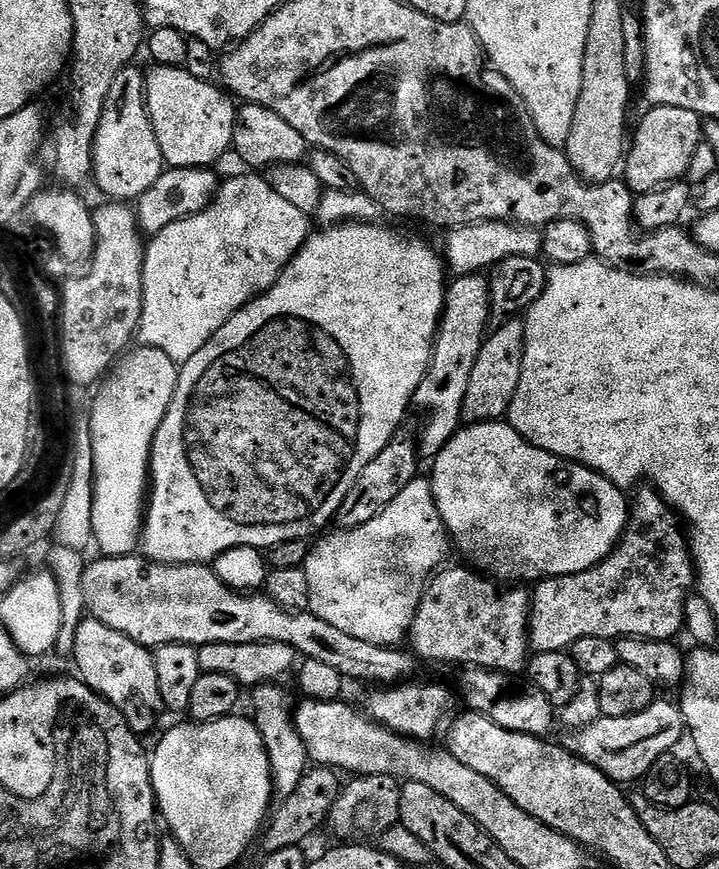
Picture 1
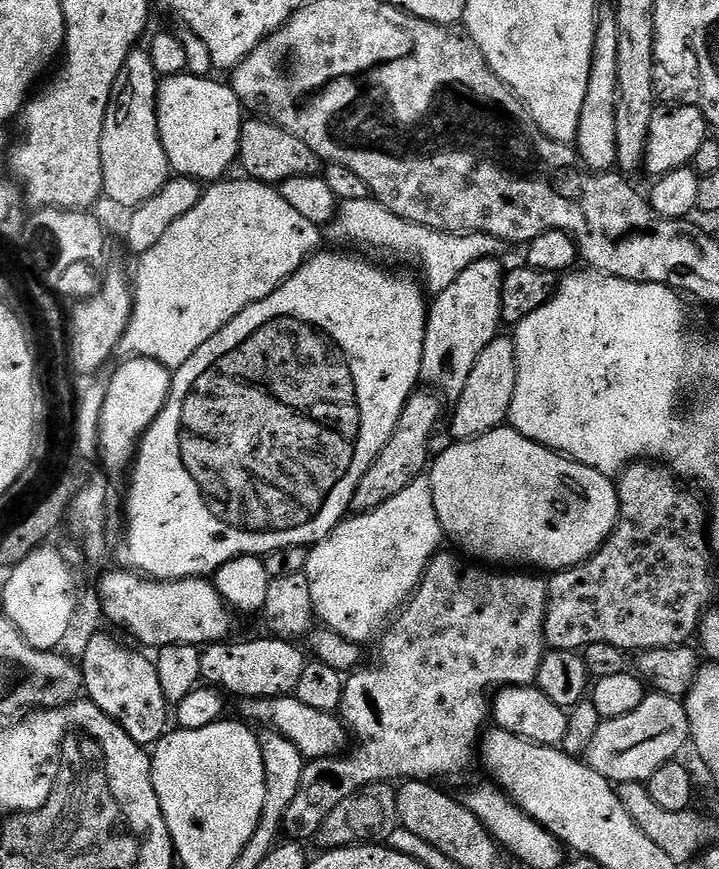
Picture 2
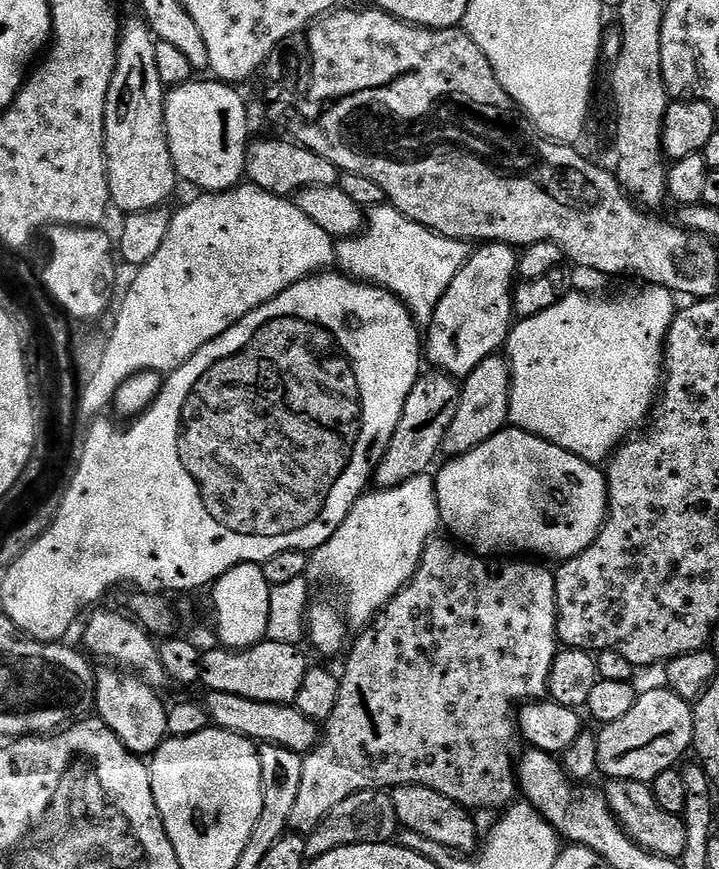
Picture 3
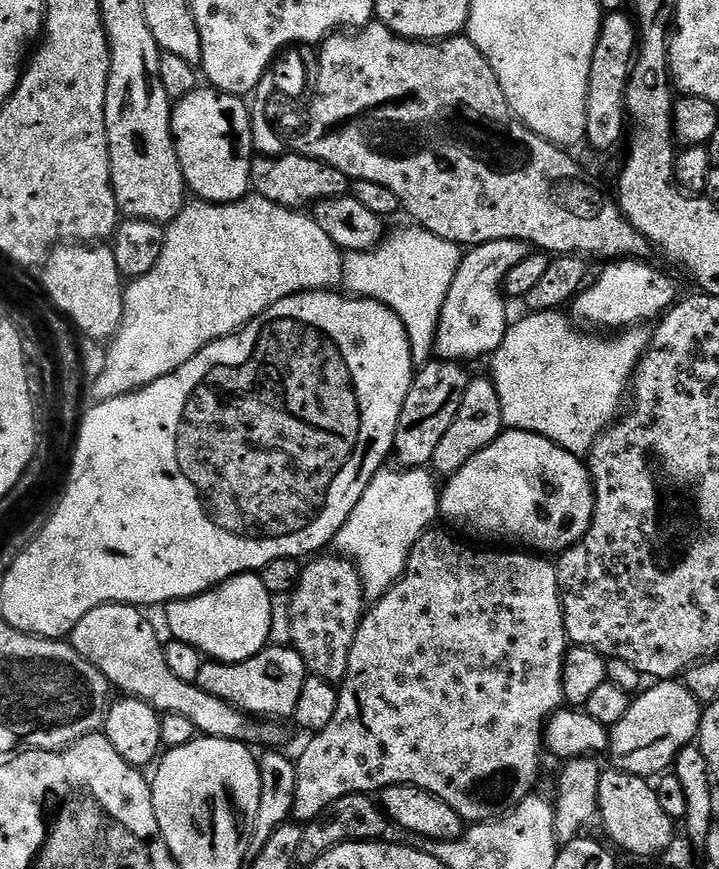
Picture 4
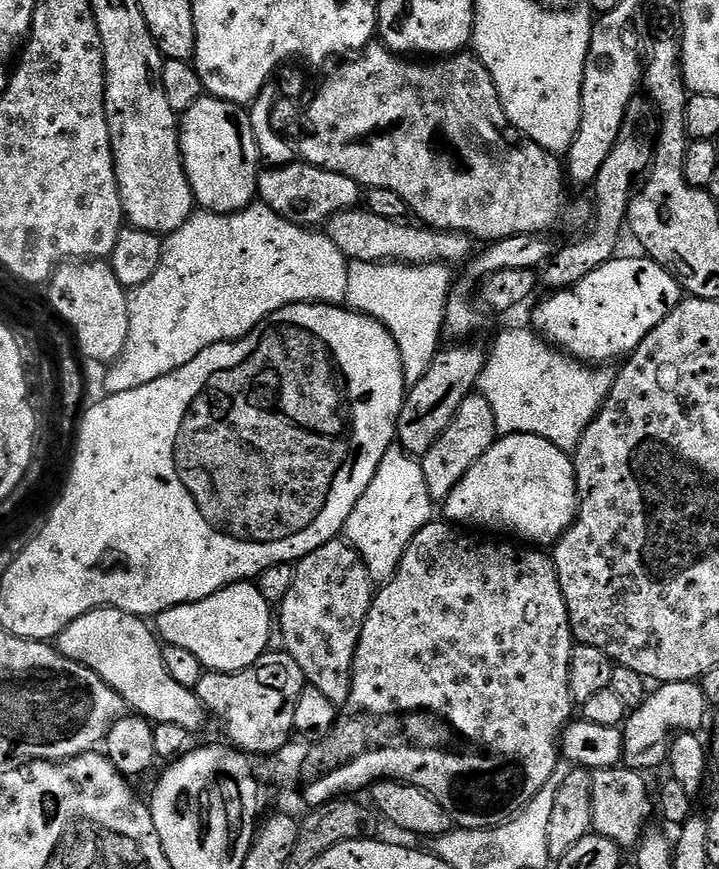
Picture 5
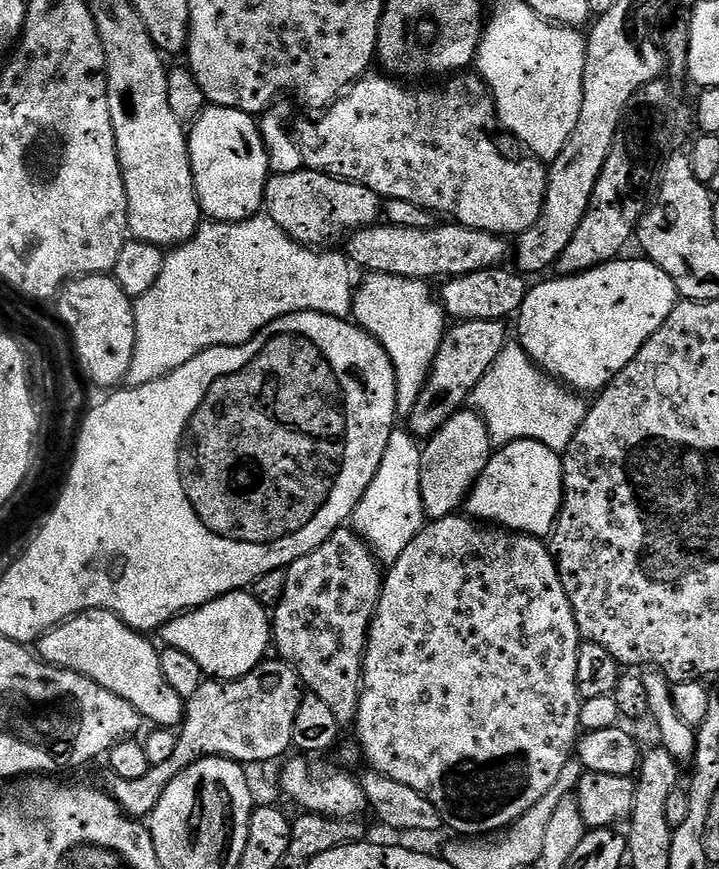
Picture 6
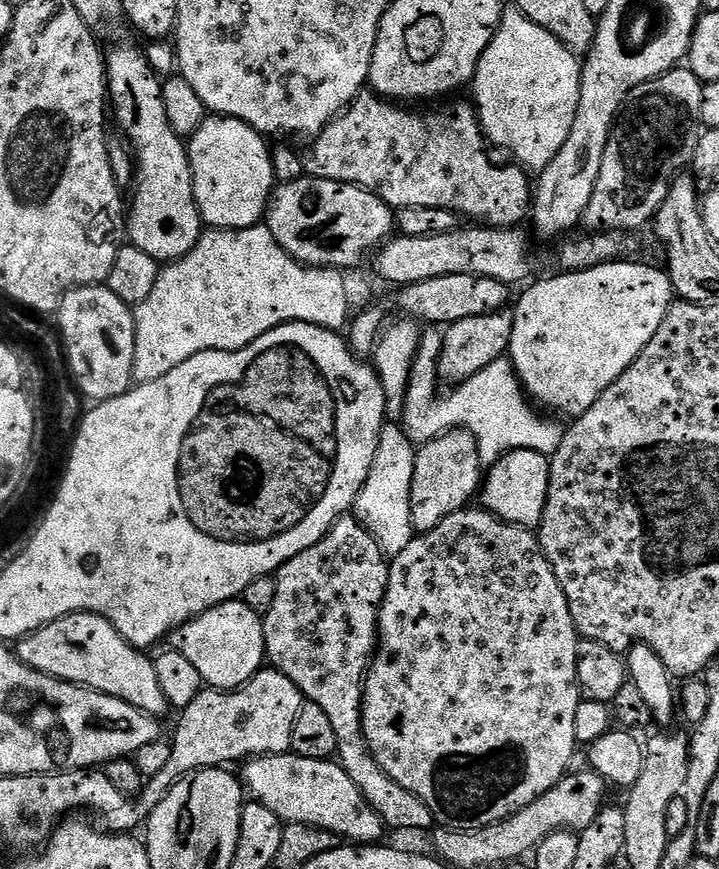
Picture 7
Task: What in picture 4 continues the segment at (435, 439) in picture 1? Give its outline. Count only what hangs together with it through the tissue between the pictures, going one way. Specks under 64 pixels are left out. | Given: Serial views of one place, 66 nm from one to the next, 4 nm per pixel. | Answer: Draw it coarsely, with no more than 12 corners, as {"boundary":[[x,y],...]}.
{"boundary":[[520,240],[464,252],[438,318],[434,352],[491,357],[510,327],[504,279]]}

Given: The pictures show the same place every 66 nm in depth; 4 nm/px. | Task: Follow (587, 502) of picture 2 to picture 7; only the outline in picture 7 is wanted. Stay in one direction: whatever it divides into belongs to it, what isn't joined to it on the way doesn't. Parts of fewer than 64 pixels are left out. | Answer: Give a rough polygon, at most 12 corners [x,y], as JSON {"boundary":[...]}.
{"boundary":[[514,450],[482,480],[502,520],[539,525],[552,482],[545,453]]}

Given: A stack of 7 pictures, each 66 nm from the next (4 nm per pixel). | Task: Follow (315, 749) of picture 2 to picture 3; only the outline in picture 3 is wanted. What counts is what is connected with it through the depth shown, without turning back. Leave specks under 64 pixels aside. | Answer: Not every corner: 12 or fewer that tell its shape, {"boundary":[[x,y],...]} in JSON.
{"boundary":[[208,692],[215,727],[307,754],[322,735],[294,706]]}

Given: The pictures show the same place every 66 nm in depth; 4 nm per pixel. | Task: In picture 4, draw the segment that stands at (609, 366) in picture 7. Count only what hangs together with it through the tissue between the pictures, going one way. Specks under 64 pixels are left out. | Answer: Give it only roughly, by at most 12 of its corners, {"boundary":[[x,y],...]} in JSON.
{"boundary":[[640,258],[609,263],[572,301],[581,325],[638,326],[676,288]]}

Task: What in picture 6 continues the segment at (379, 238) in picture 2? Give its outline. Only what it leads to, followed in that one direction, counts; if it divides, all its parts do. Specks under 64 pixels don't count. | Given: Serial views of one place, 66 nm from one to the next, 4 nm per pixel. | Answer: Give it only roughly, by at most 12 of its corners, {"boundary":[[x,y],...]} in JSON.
{"boundary":[[369,272],[351,319],[396,371],[396,414],[422,394],[446,331],[429,281]]}

